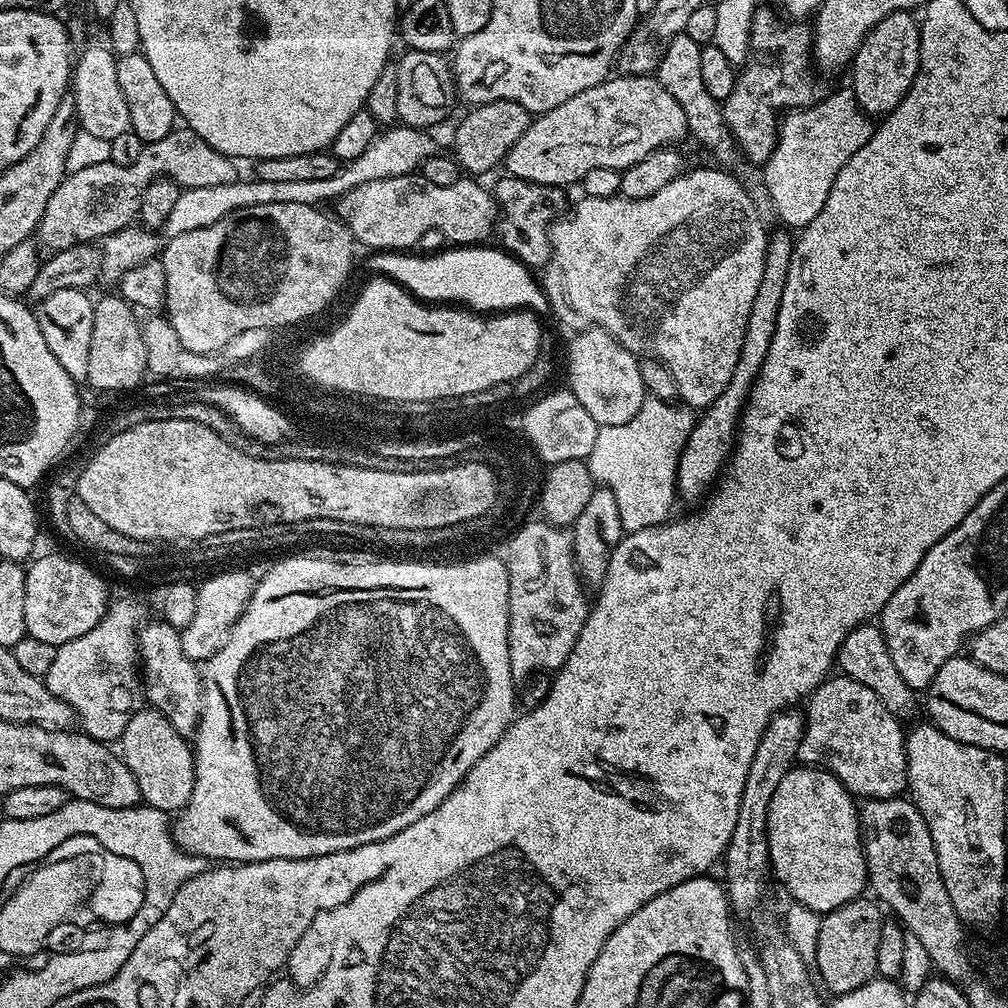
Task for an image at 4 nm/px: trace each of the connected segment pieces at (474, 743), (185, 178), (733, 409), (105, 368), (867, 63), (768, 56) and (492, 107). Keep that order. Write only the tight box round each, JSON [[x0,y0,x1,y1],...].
[[171,554,518,864],[38,126,238,253],[676,231,794,505],[86,294,149,394],[850,11,920,118],[722,7,822,166],[452,102,533,177]]

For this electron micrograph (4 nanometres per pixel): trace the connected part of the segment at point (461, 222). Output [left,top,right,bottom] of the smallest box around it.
[339,174,498,252]

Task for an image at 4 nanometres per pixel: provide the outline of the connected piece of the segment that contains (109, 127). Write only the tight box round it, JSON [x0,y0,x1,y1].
[70,43,130,140]

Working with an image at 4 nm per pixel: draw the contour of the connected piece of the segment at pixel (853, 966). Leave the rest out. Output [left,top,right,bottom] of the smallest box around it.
[814,898,885,996]

